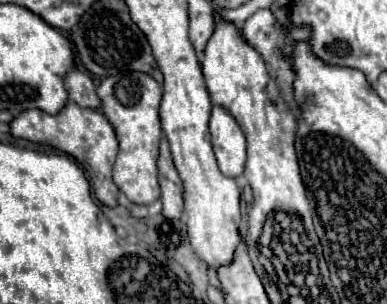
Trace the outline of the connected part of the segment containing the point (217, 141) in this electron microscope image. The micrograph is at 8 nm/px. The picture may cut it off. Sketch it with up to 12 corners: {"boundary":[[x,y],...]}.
{"boundary":[[222,106],[210,134],[222,174],[240,178],[246,140]]}

